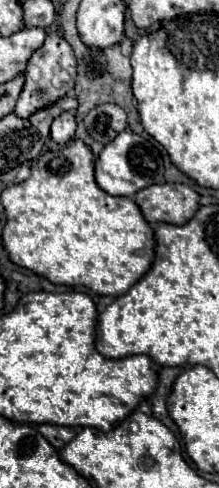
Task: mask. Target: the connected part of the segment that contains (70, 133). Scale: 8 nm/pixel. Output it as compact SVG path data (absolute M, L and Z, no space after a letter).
M62 113L52 123L52 139L56 143L70 143L76 131L76 117L72 113Z

